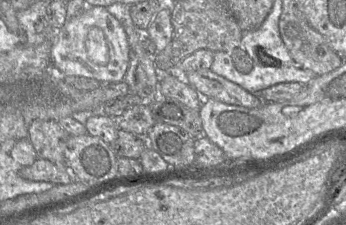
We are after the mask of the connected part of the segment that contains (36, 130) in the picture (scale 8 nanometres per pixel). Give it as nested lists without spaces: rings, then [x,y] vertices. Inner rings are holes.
[[[36,119],[28,127],[27,139],[38,158],[49,160],[55,165],[65,165],[65,143],[69,137],[57,121]]]

